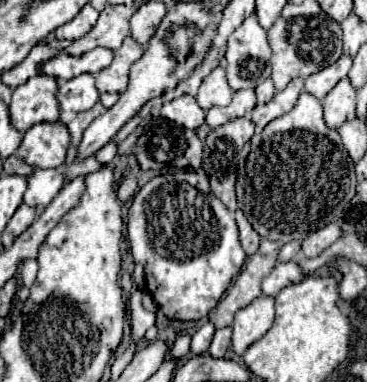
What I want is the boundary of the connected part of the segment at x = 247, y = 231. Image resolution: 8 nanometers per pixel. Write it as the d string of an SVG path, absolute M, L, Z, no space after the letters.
M236 210L236 224L240 228L240 242L242 242L242 248L248 256L252 256L256 250L258 250L258 244L260 244L260 236L254 232L254 228L250 226L250 222L244 218L242 210Z

